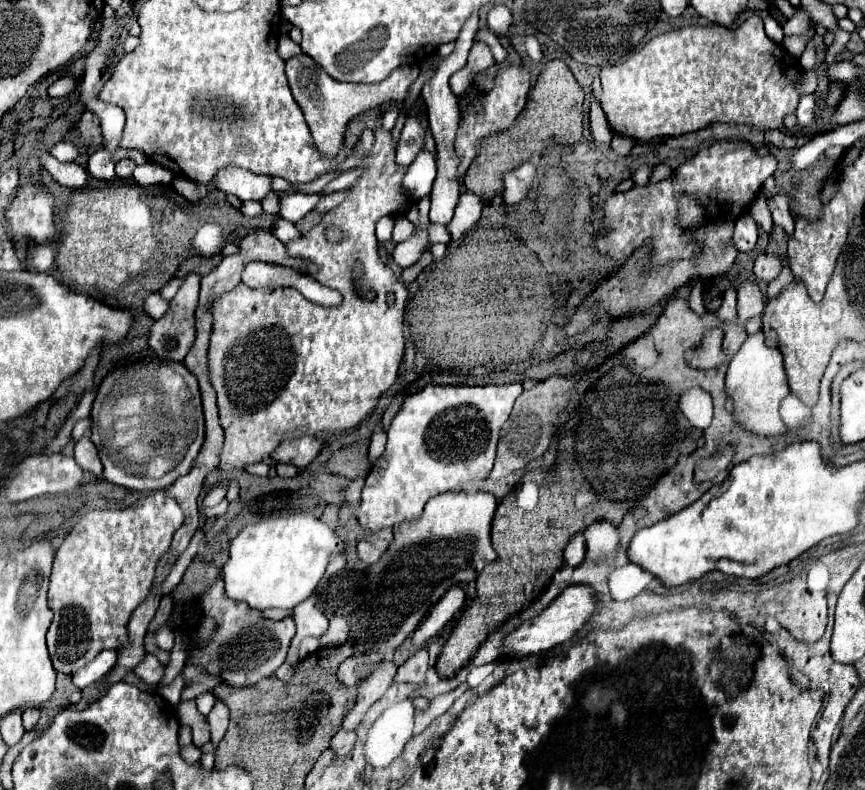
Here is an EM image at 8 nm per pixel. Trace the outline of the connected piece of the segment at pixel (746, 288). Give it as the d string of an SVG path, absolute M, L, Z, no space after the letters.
M745 280L737 288L737 316L739 316L739 320L747 322L749 318L761 314L763 308L765 308L765 302L763 302L759 284L753 280Z

